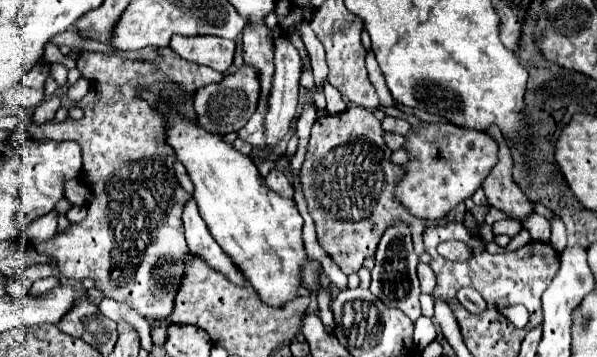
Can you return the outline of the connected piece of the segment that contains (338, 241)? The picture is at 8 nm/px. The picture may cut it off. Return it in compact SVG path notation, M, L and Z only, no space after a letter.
M350 106L346 112L340 112L340 114L320 116L314 122L312 132L310 132L308 150L306 150L306 156L304 156L304 164L300 168L300 182L302 182L304 198L306 198L306 204L308 204L308 212L314 218L314 224L316 224L318 242L326 250L326 254L338 264L338 268L344 274L358 272L364 258L370 252L376 250L382 232L398 220L410 224L416 254L424 252L422 232L428 226L428 222L422 222L420 218L414 218L400 202L394 202L392 194L394 194L398 182L402 180L402 174L406 174L406 170L404 170L402 164L394 164L390 160L392 150L386 146L384 134L386 132L382 130L374 112L366 110L366 108L360 108L360 106Z

